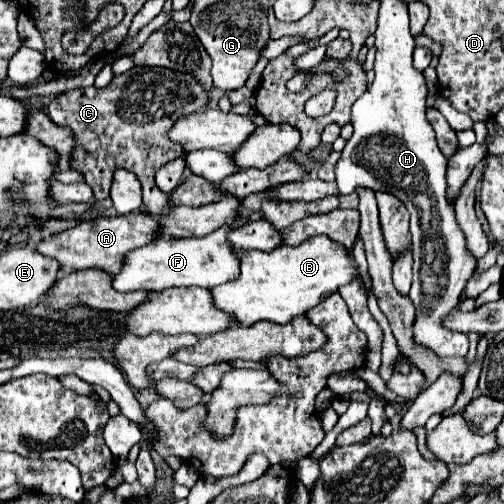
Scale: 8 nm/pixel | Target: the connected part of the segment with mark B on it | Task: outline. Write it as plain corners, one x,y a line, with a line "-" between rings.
315,236
299,246
279,246
273,252
249,250
241,256
241,274
237,280
211,288
215,306
231,314
243,326
261,320
289,324
295,316
305,316
341,286
361,280
353,250
335,244
327,236

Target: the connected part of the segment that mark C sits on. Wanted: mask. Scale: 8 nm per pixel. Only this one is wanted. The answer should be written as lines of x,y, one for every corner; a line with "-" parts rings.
131,68
101,90
91,86
63,92
49,104
49,118
75,132
77,146
71,168
85,174
85,182
93,188
95,200
109,196
113,172
125,168
139,178
147,212
159,216
171,212
175,206
171,204
171,194
155,186
155,172
183,152
179,144
167,140
167,132
179,116
199,112
207,102
209,92
191,74
167,68

